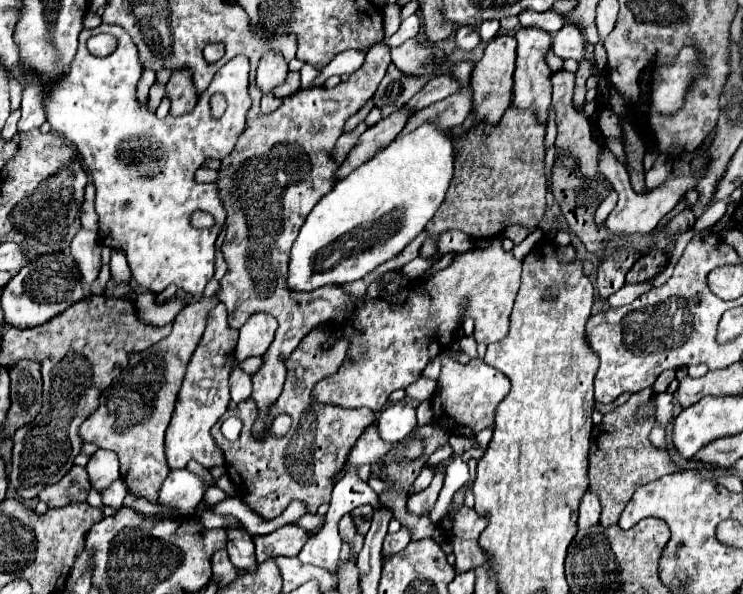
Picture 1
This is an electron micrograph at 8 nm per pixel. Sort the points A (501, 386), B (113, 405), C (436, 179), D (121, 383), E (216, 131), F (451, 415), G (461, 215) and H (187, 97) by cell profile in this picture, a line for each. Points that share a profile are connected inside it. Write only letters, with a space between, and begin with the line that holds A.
A F
B D
C
E
G
H

